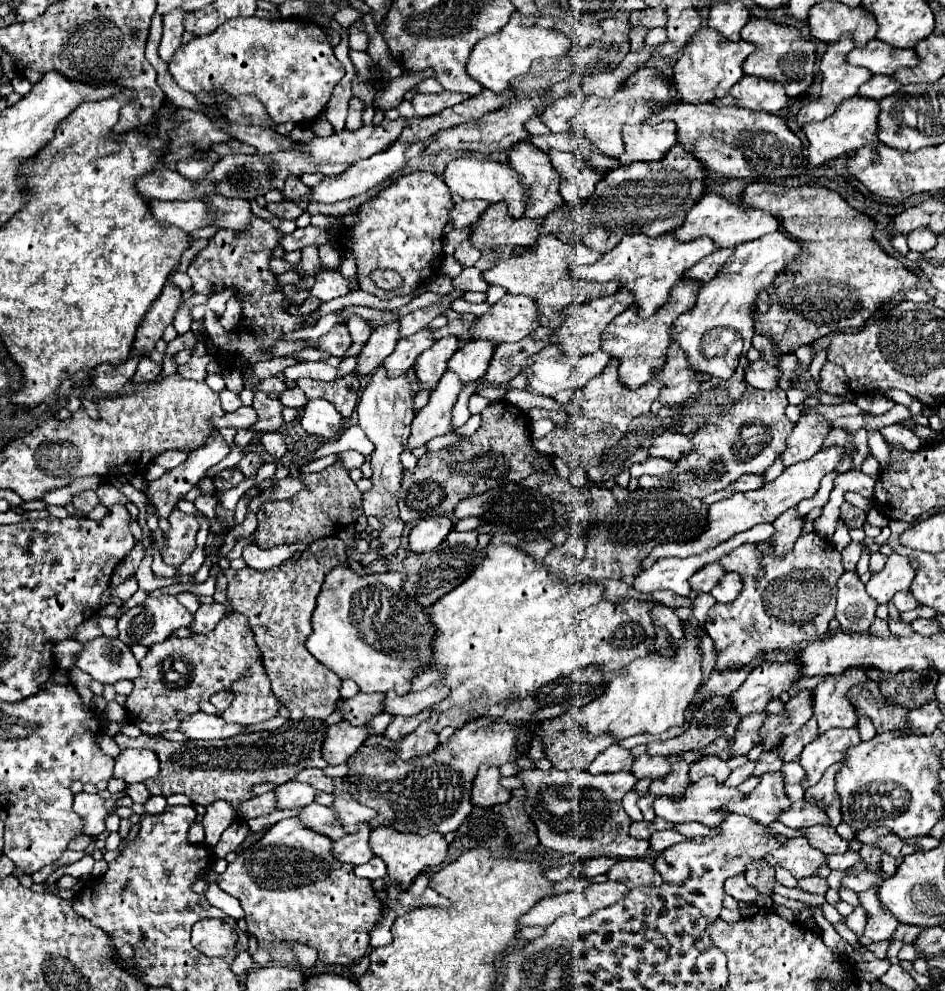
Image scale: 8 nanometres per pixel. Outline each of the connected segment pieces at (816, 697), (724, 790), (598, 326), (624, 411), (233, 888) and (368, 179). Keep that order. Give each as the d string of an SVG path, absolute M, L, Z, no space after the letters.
M854 668L842 676L826 676L812 690L812 712L818 720L820 734L830 728L852 728L856 724L858 716L846 694L850 686L864 682L866 678L866 670Z
M702 778L694 784L690 784L686 788L684 794L680 794L680 798L666 798L666 796L660 796L654 800L654 814L664 818L666 822L672 822L674 824L680 824L685 822L699 822L710 828L716 827L726 816L728 812L721 810L722 806L726 805L730 801L738 802L745 798L744 794L738 792L738 788L728 788L720 782L716 782L714 778Z
M618 290L616 294L608 294L608 296L602 296L602 298L596 298L596 300L590 300L586 304L576 304L576 306L568 306L564 312L564 318L562 318L562 324L554 330L554 342L566 356L582 356L582 354L590 354L590 352L596 352L600 348L600 334L602 330L618 316L622 314L632 302L632 294L626 292L626 290Z
M610 360L610 364L606 366L606 370L602 370L602 374L594 376L590 382L586 382L586 386L582 386L580 390L576 390L574 398L570 400L570 404L564 406L564 410L568 412L568 416L586 416L586 418L598 418L604 422L604 426L612 426L618 430L626 430L626 426L630 424L632 418L642 416L650 410L650 404L658 398L662 384L656 380L646 382L644 386L640 386L638 390L630 392L628 388L624 388L618 382L618 362Z
M286 818L276 822L268 832L252 846L238 852L236 860L228 864L226 872L218 876L218 886L234 896L244 910L248 934L258 942L258 948L268 948L272 960L278 964L298 964L298 960L278 960L278 956L290 956L282 948L282 942L298 942L314 948L318 960L324 964L352 964L368 950L370 930L382 916L382 902L374 896L370 880L354 876L354 866L344 866L332 856L332 840L306 830L298 818Z
M394 142L394 146L390 146L388 150L382 150L378 154L374 154L372 158L366 158L362 162L354 162L352 166L348 166L342 174L338 176L326 176L322 182L318 182L318 186L312 186L310 190L310 198L302 198L300 204L306 206L308 202L318 202L318 204L334 204L334 202L340 202L340 200L346 200L350 196L358 196L358 194L364 194L368 192L370 188L376 188L380 186L382 182L390 180L392 174L396 174L400 168L404 168L406 164L406 158L404 158L404 152L406 148L410 146L410 142Z

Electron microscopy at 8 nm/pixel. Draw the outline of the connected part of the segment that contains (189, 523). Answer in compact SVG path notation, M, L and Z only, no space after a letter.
M174 510L168 516L170 528L164 532L164 548L162 548L162 560L168 566L180 566L196 548L196 534L200 530L200 524L194 516L184 514L180 510Z

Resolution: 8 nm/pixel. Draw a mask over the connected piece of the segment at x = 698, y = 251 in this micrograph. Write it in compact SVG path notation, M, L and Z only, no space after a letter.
M670 232L658 238L650 236L624 236L622 242L606 252L598 262L590 266L570 266L570 274L576 280L584 282L618 282L620 288L626 288L634 294L632 306L638 310L640 318L648 318L658 310L670 296L670 288L678 284L682 272L694 266L704 256L716 250L710 238L696 238L692 242L678 242Z

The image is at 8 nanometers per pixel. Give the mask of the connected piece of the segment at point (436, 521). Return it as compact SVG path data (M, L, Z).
M432 516L420 520L410 532L410 550L412 552L436 550L452 528L454 524L446 516Z

